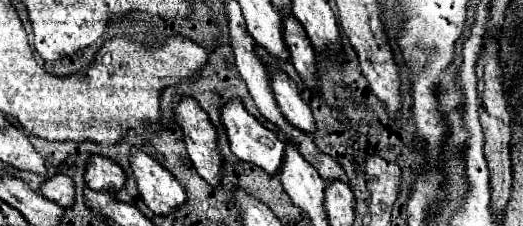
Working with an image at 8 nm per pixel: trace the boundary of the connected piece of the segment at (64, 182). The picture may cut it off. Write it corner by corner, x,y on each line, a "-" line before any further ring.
54,175
42,185
42,195
54,203
58,203
64,209
70,209
74,205
74,181
68,175

